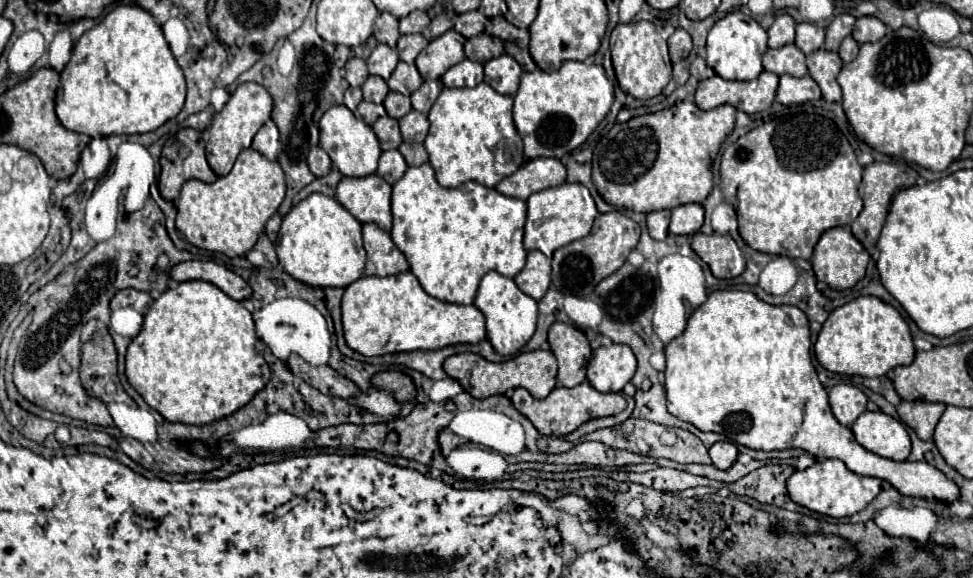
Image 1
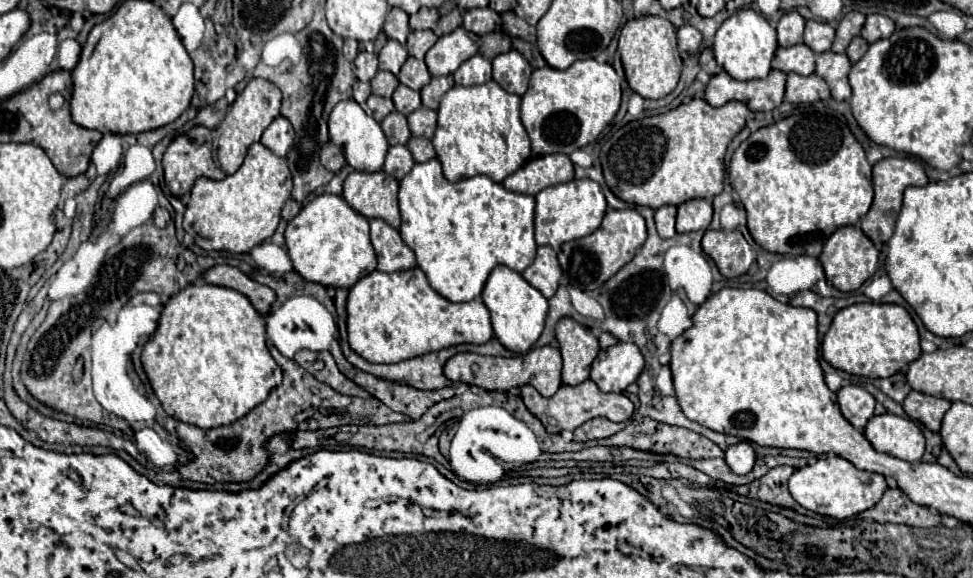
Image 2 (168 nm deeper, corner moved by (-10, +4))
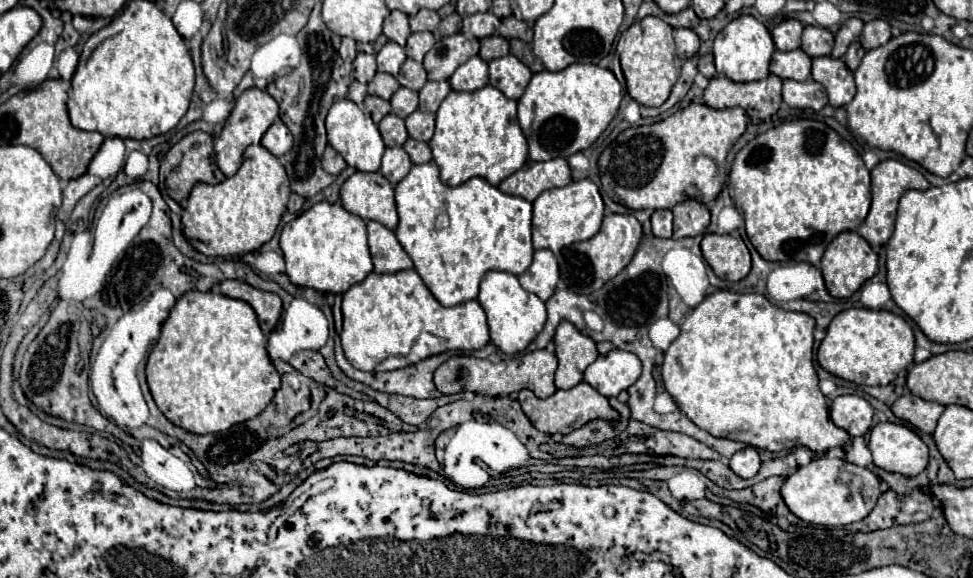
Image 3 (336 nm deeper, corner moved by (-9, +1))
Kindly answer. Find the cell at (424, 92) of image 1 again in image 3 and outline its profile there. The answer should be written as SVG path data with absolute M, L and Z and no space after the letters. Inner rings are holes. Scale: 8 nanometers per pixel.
M447 80L443 82L427 82L419 90L419 110L435 114L439 104L445 100L445 96L451 92L451 84Z

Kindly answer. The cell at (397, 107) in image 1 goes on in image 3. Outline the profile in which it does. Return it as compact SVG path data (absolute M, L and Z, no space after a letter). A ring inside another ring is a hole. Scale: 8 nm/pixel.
M399 88L393 96L391 96L391 108L393 108L393 114L401 116L401 118L407 118L411 112L417 110L419 102L417 102L417 92L409 90L409 88Z

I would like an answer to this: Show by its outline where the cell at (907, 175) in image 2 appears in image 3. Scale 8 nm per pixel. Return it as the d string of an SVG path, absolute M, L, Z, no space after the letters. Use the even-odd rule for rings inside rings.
M883 160L883 162L879 162L871 170L871 208L869 208L867 218L863 220L863 224L857 230L865 240L869 240L871 246L883 246L883 244L887 244L887 240L891 238L893 228L895 228L899 198L907 190L911 190L911 188L915 188L915 190L927 190L929 182L925 180L925 176L919 170L907 166L907 164L899 162L899 160Z

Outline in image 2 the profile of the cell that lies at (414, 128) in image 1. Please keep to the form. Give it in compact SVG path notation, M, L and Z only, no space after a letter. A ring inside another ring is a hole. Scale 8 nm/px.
M420 107L408 115L408 125L410 125L410 131L414 137L432 139L434 131L436 131L436 111Z

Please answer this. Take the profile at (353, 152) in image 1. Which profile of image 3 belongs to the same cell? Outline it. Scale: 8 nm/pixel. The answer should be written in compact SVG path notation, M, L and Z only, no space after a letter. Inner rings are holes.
M337 100L333 104L333 108L329 110L325 124L327 124L328 144L343 156L343 160L349 166L353 166L361 172L377 172L379 170L381 156L385 152L385 142L379 134L377 124L373 122L369 114L363 114L361 108L357 104L353 104L351 100Z

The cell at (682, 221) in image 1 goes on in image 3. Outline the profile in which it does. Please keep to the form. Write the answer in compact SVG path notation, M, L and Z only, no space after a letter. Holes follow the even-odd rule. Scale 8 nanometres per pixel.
M685 200L679 202L673 208L673 238L685 238L685 236L699 236L709 226L709 210L705 204L697 200Z

